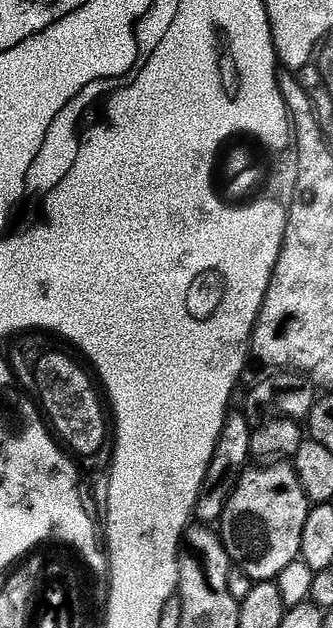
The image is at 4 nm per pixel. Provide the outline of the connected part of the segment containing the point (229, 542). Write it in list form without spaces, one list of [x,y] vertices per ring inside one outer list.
[[[292,465],[255,466],[246,469],[238,478],[237,487],[221,514],[219,533],[221,543],[229,553],[230,563],[236,569],[241,570],[248,578],[252,578],[254,583],[272,582],[277,579],[279,572],[283,572],[283,568],[287,568],[287,564],[298,561],[303,540],[303,524],[307,524],[311,503],[303,492],[297,479],[297,471]]]

